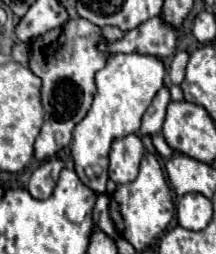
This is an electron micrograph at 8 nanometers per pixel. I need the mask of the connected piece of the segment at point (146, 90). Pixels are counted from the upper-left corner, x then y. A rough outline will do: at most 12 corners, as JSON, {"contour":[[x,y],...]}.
{"contour":[[114,53],[72,133],[80,181],[106,193],[114,139],[140,121],[166,77],[152,55]]}

